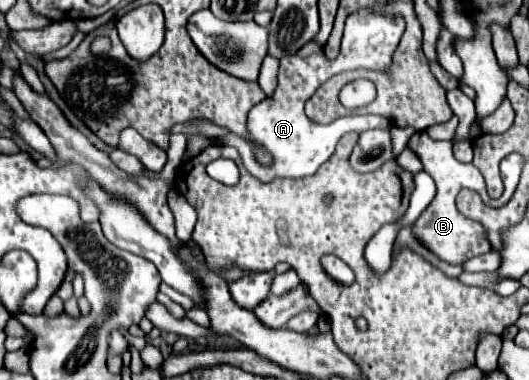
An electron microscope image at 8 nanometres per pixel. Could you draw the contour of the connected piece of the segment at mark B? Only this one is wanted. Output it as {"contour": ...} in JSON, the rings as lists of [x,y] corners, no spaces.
{"contour":[[[424,131],[414,133],[408,141],[408,147],[420,157],[420,161],[424,165],[424,171],[436,181],[436,189],[438,189],[434,201],[424,209],[424,213],[414,223],[416,237],[430,251],[434,251],[440,259],[444,259],[448,263],[464,263],[464,261],[468,261],[476,255],[482,255],[482,253],[490,251],[490,243],[486,239],[484,227],[480,223],[468,219],[466,215],[462,215],[456,207],[456,195],[462,189],[474,189],[486,205],[496,205],[496,199],[488,197],[482,173],[472,163],[466,165],[466,163],[460,163],[458,159],[454,159],[450,141],[434,141]]]}

